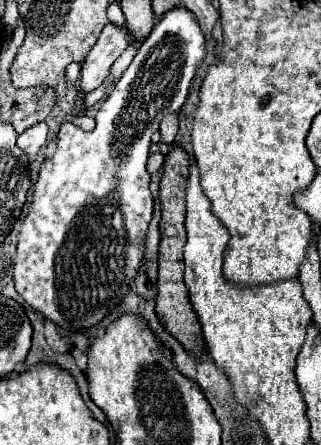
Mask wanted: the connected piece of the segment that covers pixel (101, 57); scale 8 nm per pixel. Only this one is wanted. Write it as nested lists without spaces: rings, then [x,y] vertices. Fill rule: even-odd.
[[[108,24],[94,48],[88,52],[88,56],[82,62],[82,78],[80,78],[80,90],[84,94],[96,90],[104,78],[110,72],[110,66],[120,58],[120,54],[128,48],[128,32],[126,28],[118,28],[114,24]]]

